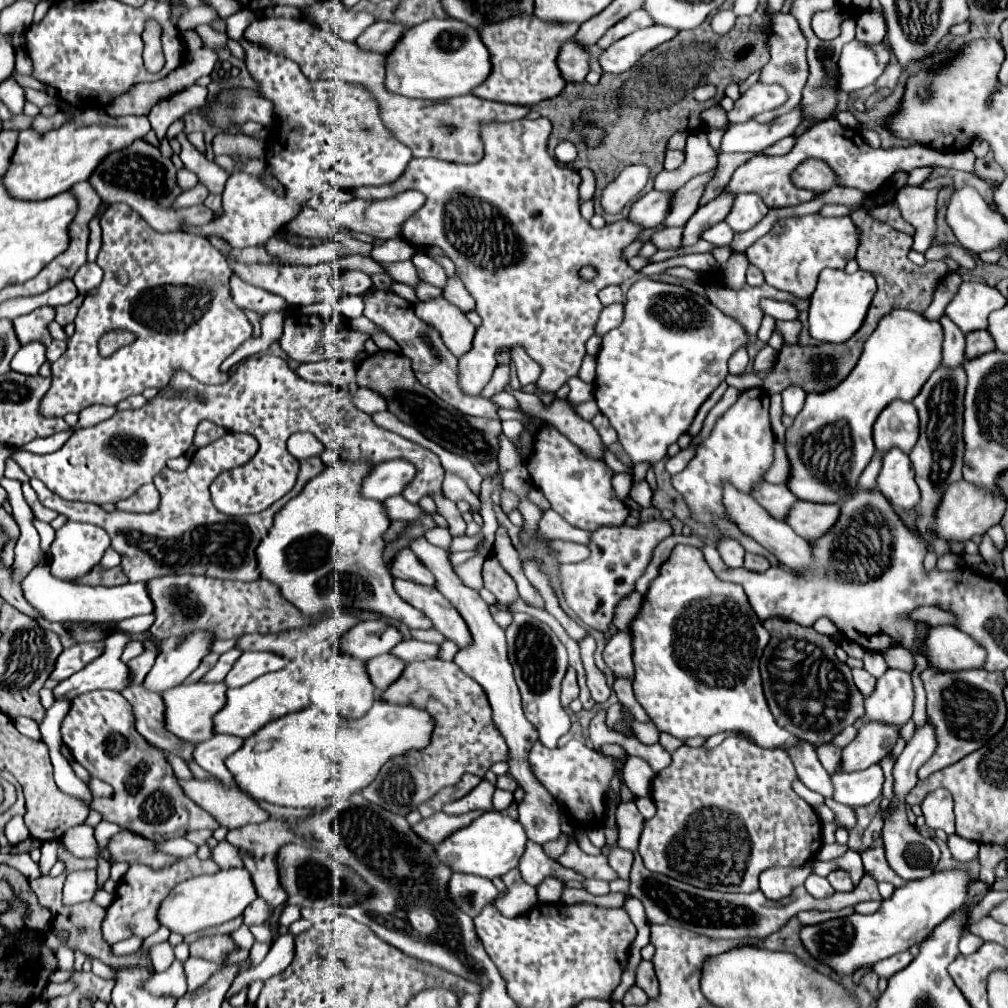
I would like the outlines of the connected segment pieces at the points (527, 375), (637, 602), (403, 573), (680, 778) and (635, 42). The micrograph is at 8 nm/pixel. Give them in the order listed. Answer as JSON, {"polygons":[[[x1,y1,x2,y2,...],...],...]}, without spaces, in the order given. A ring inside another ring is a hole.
{"polygons":[[[512,349,512,363,518,371,518,379,522,385,530,385,538,381,542,367,536,361,532,361,526,353,522,353,522,349]],[[634,591,630,597,626,597,626,601,622,601,622,605,618,607,616,619,614,619,614,625,618,627,618,631,630,633,630,625,632,625,634,617,638,615,640,605,642,605,642,597,638,591]],[[404,549,400,551,394,561,392,561,392,575,398,579,406,579,406,581,414,581,420,585,428,585,434,587,434,575,418,561,418,557,410,551]],[[728,737,718,747,706,749,706,747,690,747,682,745,680,753,672,755,672,763,656,773,654,787,652,787,652,799,658,807,656,815,644,823,644,831,640,835,640,847,638,853,644,859,646,869,654,873,664,873,668,877,674,877,678,881,686,881,694,887,706,887,706,889,718,889,718,891,730,891,730,893,752,893,758,889,758,875,770,867,802,867,806,861,814,859,822,847,822,823,816,815,816,811,792,791,792,781,796,779,796,769,790,757,782,749,762,749,746,739]],[[652,25,646,29,634,31,630,37,624,37,622,41,616,41,600,55,600,65,606,73,622,73,634,67,640,57,654,47,674,39,678,35,678,29,664,27,664,25]]]}

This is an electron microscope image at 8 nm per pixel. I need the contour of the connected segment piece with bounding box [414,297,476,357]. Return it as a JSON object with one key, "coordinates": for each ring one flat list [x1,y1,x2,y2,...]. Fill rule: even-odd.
{"coordinates":[[434,297,428,301,416,301,414,313,420,319,430,319,436,329,442,329,442,339,456,357,470,351,476,327,460,309,454,309,454,305,442,301,442,297]]}

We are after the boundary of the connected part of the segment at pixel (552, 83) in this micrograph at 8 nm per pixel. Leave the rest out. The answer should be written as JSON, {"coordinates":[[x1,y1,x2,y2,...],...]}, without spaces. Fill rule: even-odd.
{"coordinates":[[536,15,524,17,508,17,496,23,486,23,482,27,482,41,492,53,492,73,488,81,484,81,474,95,500,103,514,105,536,105,544,99,552,99,560,95,566,87,566,81,556,65,556,57,560,53,562,43,572,39,578,33,578,23,558,23,558,21,542,21]]}

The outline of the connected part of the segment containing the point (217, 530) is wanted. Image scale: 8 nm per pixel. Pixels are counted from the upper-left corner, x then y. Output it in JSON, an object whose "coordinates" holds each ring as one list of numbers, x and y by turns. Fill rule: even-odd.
{"coordinates":[[228,433,214,443,200,447,188,469,178,473,164,467,156,477,154,485,158,485,160,505,152,513,106,513,94,503,78,503,66,501,52,493,42,481,30,479,32,489,36,491,38,499,56,513,66,515,70,521,94,523,108,531,112,539,112,549,122,557,122,569,130,581,148,583,158,577,166,575,206,575,218,579,232,579,232,581,256,581,260,579,258,563,256,563,256,547,262,537,272,527,274,515,292,499,296,497,306,481,316,477,324,463,320,457,310,457,300,461,300,473,296,479,294,489,282,497,282,501,270,505,270,509,258,515,244,515,244,517,230,517,220,513,210,499,210,483,222,471,248,463,256,455,256,439,246,433]]}

